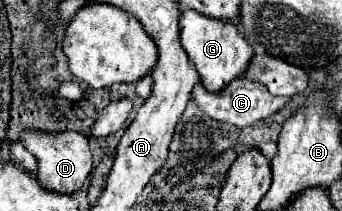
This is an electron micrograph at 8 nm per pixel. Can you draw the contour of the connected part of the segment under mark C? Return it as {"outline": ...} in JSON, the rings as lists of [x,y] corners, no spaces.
{"outline":[[[237,78],[235,82],[231,82],[223,92],[219,94],[211,94],[207,92],[201,84],[197,84],[193,88],[193,98],[197,102],[197,106],[207,114],[211,116],[213,120],[217,122],[225,122],[225,124],[233,124],[237,128],[245,128],[245,126],[251,126],[255,122],[261,122],[261,120],[267,120],[271,118],[273,114],[277,114],[281,108],[285,108],[289,104],[287,98],[279,98],[279,96],[273,96],[269,94],[269,90],[259,84],[259,82],[253,82],[253,80],[247,80],[247,78]]]}

